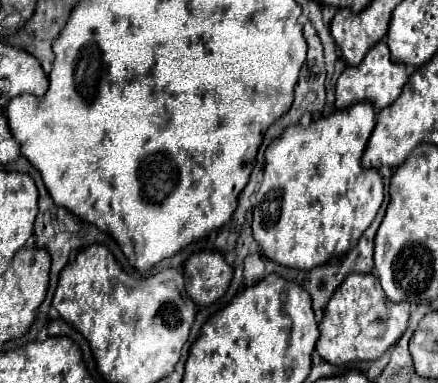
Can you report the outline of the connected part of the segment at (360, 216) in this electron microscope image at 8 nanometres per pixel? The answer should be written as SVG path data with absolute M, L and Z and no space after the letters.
M359 102L347 110L333 110L329 116L321 116L309 126L287 126L283 134L267 146L265 178L257 194L257 204L253 206L253 238L269 260L295 270L311 270L351 250L371 226L383 202L383 180L379 170L361 164L373 124L375 108L371 102Z

